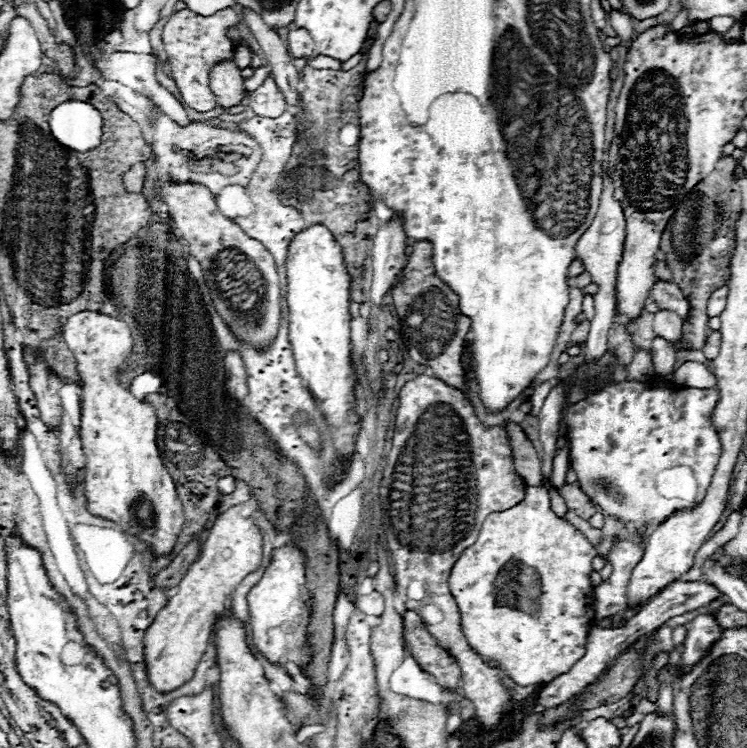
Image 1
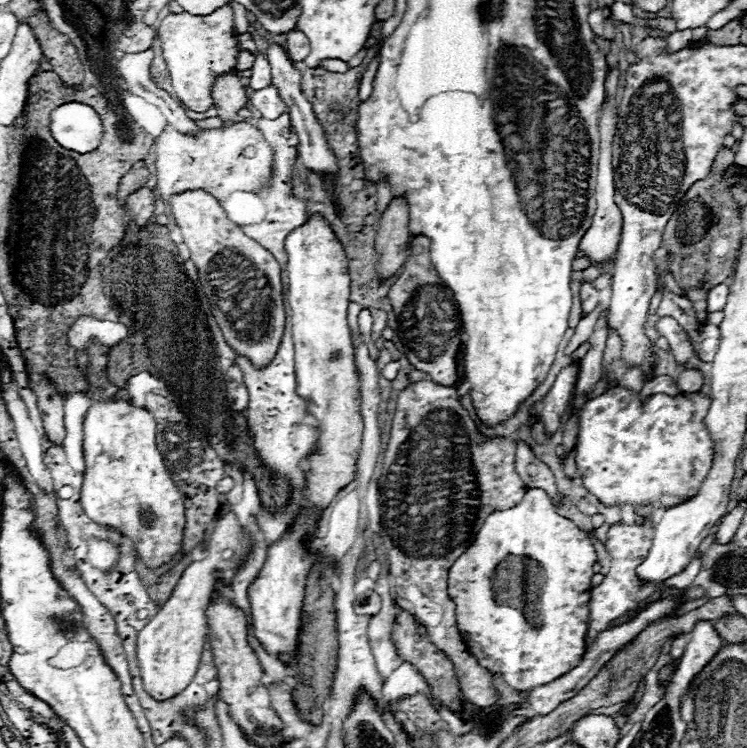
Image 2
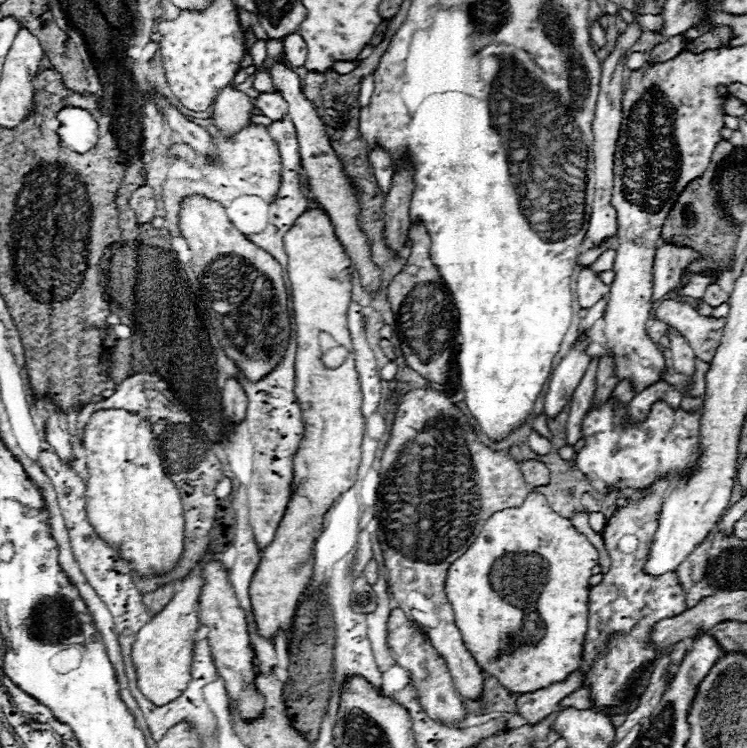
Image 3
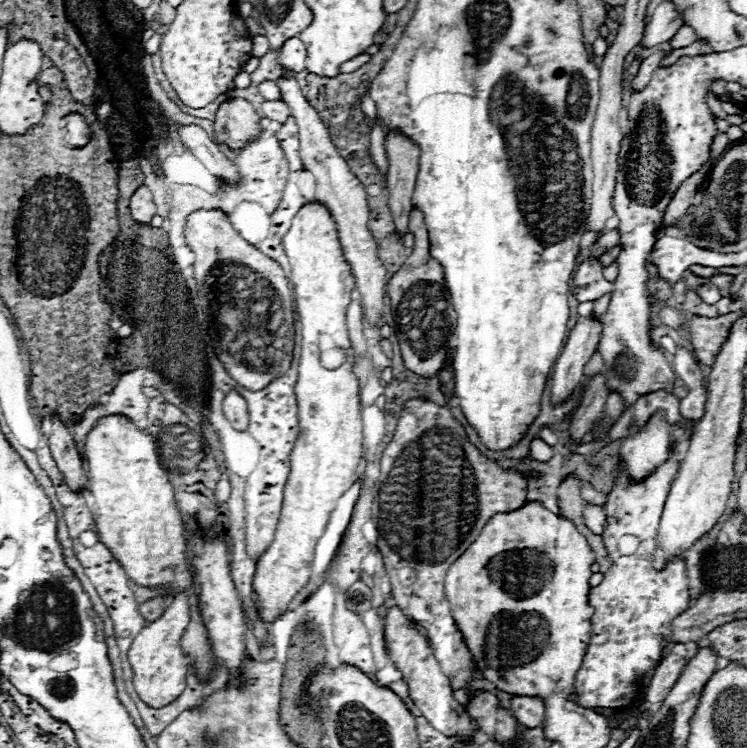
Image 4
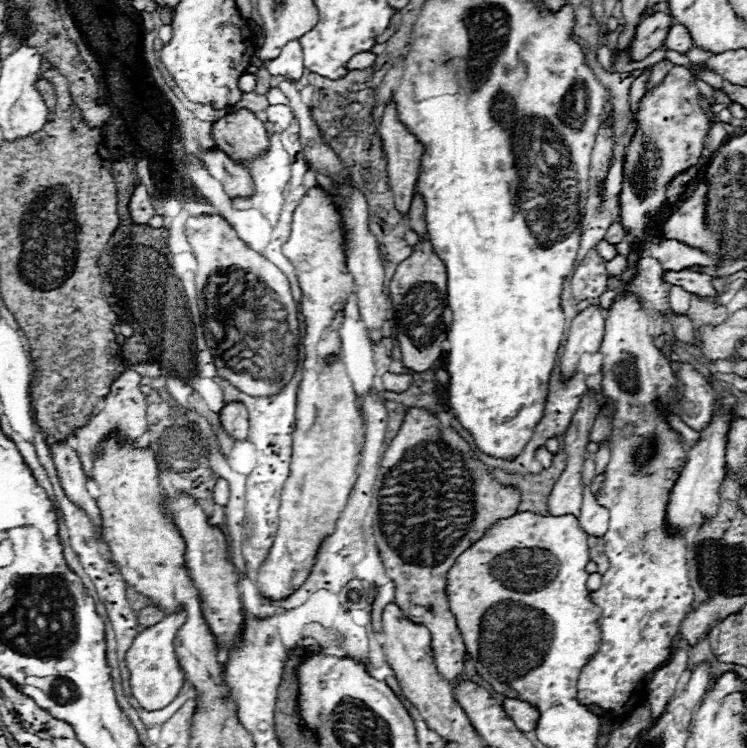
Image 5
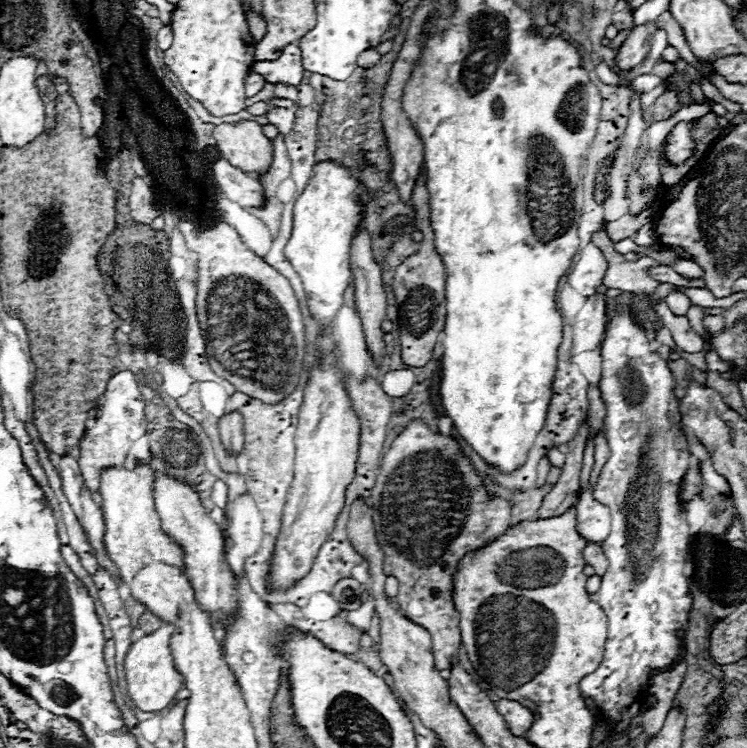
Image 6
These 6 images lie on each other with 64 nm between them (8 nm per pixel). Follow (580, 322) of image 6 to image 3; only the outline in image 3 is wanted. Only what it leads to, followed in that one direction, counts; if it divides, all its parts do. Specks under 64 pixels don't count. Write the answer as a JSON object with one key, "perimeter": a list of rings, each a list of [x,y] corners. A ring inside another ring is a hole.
{"perimeter":[[[590,336],[578,340],[570,348],[568,356],[554,368],[554,376],[550,380],[550,388],[546,392],[546,402],[544,402],[544,414],[548,418],[558,418],[558,414],[570,404],[572,392],[576,390],[580,378],[588,368],[590,356],[584,354],[584,348],[588,342],[590,342]]]}

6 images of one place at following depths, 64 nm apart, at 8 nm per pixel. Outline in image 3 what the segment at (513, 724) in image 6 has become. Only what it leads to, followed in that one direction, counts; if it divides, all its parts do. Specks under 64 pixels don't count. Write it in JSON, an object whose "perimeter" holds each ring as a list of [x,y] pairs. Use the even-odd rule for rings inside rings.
{"perimeter":[[[574,670],[574,674],[570,674],[566,680],[556,682],[554,686],[536,690],[536,692],[528,692],[522,694],[518,698],[518,712],[522,718],[526,718],[530,724],[536,724],[538,720],[546,718],[550,712],[556,710],[558,702],[566,696],[570,696],[574,690],[582,688],[586,680],[586,672],[582,670]]]}

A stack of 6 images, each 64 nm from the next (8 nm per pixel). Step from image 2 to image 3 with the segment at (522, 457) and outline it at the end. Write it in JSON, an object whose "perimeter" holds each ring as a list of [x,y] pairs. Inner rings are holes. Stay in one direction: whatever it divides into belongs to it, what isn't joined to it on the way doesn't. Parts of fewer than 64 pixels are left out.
{"perimeter":[[[536,460],[520,462],[520,470],[522,470],[522,474],[530,486],[546,486],[550,482],[548,468]]]}

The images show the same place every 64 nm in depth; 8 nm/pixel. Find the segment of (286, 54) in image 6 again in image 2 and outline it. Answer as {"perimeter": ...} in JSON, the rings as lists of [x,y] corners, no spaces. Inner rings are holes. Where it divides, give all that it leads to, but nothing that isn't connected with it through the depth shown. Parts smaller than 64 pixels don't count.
{"perimeter":[[[290,30],[288,40],[286,40],[288,58],[294,62],[300,62],[308,56],[308,52],[310,52],[310,40],[300,30]]]}

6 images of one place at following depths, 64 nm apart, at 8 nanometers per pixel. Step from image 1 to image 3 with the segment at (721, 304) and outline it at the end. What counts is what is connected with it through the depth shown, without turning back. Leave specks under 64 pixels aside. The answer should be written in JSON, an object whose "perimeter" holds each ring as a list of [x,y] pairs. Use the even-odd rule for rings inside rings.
{"perimeter":[[[710,284],[710,286],[706,288],[704,302],[706,302],[708,306],[716,308],[716,306],[720,306],[720,304],[722,304],[722,302],[726,302],[726,300],[728,300],[728,294],[726,294],[718,284]]]}

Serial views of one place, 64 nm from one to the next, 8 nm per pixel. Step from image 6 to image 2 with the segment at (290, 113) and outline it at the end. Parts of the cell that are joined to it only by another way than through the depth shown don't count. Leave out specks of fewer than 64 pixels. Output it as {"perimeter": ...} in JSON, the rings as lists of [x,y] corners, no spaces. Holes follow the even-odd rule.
{"perimeter":[[[272,84],[262,88],[262,90],[252,92],[250,106],[254,110],[258,110],[262,114],[262,118],[268,118],[268,120],[274,120],[274,118],[278,118],[280,114],[286,112],[286,104],[282,102],[278,90]]]}

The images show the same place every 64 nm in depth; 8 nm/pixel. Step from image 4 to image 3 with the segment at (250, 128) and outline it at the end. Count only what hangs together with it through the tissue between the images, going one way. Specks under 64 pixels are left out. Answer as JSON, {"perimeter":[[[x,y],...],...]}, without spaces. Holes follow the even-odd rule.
{"perimeter":[[[234,84],[224,86],[218,92],[218,98],[214,100],[214,122],[224,136],[232,136],[248,126],[248,112],[252,112],[252,100]]]}

